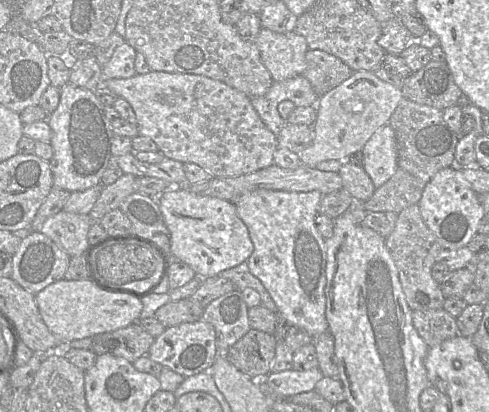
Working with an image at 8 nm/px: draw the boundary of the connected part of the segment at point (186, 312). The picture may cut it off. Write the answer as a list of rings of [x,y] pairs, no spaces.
[[[186,298],[167,303],[155,312],[154,317],[169,328],[202,320],[205,308],[196,300]]]

